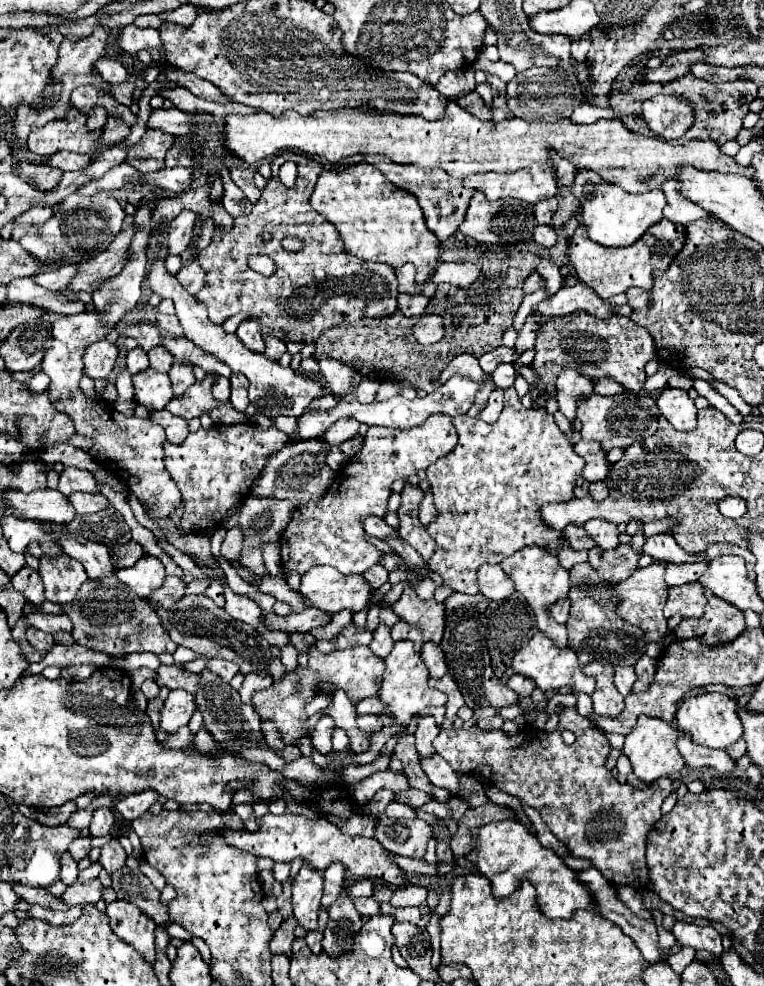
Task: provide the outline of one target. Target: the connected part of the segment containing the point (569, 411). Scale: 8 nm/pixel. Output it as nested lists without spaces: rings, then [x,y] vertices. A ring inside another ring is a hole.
[[[564,369],[558,379],[556,379],[556,393],[558,393],[558,403],[560,411],[574,421],[574,407],[578,407],[578,395],[586,395],[594,389],[594,381],[586,375],[582,375],[576,369]]]

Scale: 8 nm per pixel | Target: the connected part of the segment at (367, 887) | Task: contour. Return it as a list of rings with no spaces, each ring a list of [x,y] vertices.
[[[366,879],[356,881],[356,885],[348,889],[348,897],[350,897],[350,899],[352,899],[352,897],[354,897],[354,899],[366,897],[366,895],[372,895],[372,893],[374,893],[374,885],[372,885],[372,881],[366,881]]]

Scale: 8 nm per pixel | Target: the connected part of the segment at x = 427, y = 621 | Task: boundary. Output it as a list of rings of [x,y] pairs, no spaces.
[[[406,587],[398,603],[392,605],[394,611],[410,625],[420,625],[424,633],[424,641],[442,641],[442,633],[446,627],[446,607],[436,599],[420,599],[414,587]]]

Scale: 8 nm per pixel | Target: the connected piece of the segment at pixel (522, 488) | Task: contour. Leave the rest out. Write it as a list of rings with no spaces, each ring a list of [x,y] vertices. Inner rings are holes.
[[[508,387],[504,395],[504,411],[498,421],[486,423],[482,419],[462,415],[454,417],[454,427],[460,437],[456,449],[426,469],[434,505],[440,509],[436,521],[428,525],[428,533],[438,545],[438,551],[432,555],[428,565],[436,569],[442,581],[454,591],[476,595],[480,593],[476,571],[482,563],[502,563],[504,557],[510,557],[528,545],[544,547],[566,571],[588,561],[588,551],[574,551],[564,539],[564,533],[548,527],[540,515],[540,507],[544,503],[566,503],[574,499],[574,487],[584,469],[584,459],[558,429],[554,417],[544,407],[526,409],[520,403],[516,389]]]

